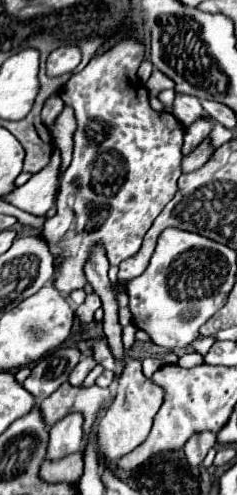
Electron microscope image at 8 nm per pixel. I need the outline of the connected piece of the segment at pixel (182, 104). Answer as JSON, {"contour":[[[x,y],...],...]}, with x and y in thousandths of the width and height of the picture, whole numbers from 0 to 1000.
{"contour":[[[743,188],[743,200],[734,200],[734,236],[802,257],[827,240],[844,240],[857,234],[857,216],[844,210],[844,204],[810,192],[751,192]]]}

